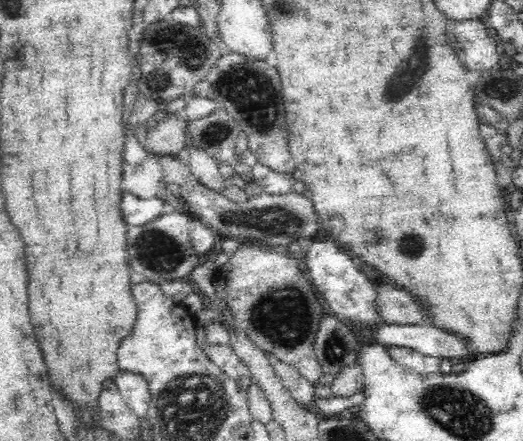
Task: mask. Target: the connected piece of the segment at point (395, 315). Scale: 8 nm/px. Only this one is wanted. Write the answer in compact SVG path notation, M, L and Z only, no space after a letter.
M383 283L376 284L376 314L377 318L386 324L420 325L425 324L422 305L412 299L410 293L395 285Z

